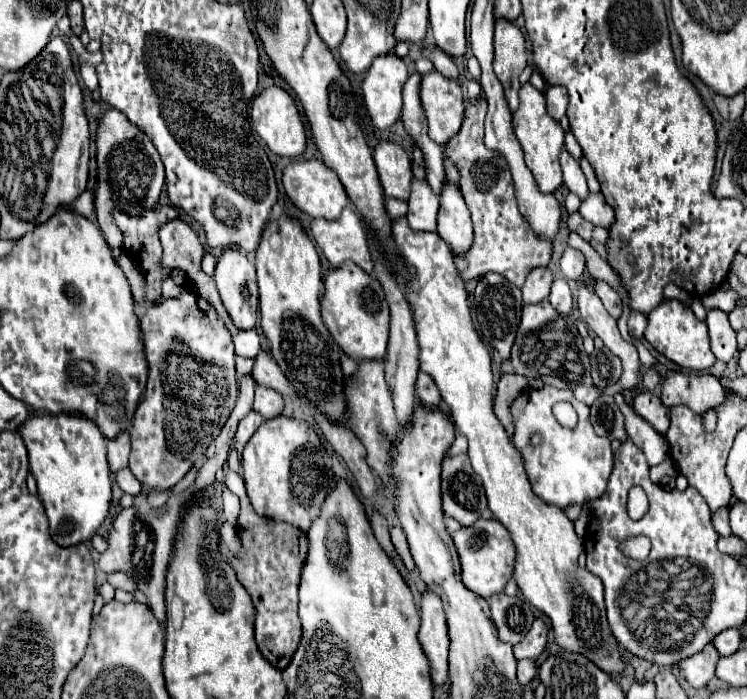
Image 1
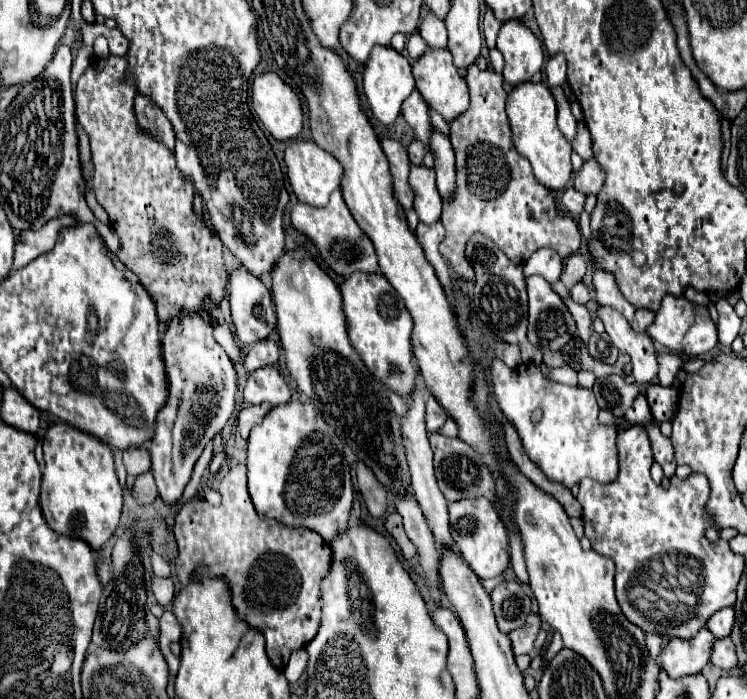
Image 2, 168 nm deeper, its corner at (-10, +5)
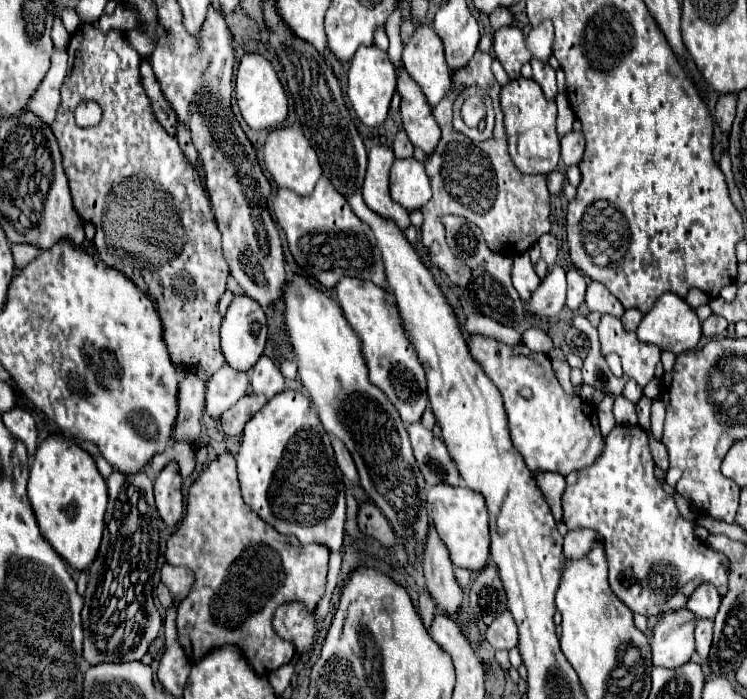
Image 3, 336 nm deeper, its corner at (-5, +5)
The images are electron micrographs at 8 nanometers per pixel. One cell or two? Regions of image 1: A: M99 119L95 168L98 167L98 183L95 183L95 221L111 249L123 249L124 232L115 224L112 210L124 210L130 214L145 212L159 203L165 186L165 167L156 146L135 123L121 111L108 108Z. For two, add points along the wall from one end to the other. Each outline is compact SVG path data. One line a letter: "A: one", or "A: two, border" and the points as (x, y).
A: one

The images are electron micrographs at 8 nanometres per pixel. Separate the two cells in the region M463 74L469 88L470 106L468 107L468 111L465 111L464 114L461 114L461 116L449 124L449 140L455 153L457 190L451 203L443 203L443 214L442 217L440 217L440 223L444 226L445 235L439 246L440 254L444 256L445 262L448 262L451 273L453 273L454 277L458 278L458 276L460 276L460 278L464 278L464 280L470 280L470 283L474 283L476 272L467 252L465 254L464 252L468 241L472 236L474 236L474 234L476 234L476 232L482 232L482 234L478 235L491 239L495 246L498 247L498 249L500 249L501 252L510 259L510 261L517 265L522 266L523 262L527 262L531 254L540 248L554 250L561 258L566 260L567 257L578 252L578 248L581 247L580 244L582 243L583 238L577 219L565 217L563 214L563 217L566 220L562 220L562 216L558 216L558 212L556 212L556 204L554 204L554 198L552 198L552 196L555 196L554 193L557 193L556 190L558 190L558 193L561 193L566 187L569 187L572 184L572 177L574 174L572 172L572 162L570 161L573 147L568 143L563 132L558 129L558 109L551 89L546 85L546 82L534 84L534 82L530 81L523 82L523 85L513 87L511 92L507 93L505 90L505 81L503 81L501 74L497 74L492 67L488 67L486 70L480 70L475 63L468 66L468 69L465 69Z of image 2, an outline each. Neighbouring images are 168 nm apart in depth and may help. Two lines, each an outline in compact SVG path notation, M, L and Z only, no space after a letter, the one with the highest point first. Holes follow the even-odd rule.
M474 63L464 71L465 81L469 88L470 106L468 111L461 114L449 124L449 140L455 153L457 190L451 203L443 203L443 214L440 223L444 226L445 235L439 246L439 251L448 262L454 277L475 281L475 267L471 263L466 250L466 245L476 232L484 238L491 239L498 249L517 265L527 262L531 254L540 248L554 250L561 258L578 252L583 241L577 219L558 216L556 204L554 204L554 192L548 191L546 186L536 181L530 161L516 150L511 123L506 110L508 93L505 90L505 81L501 74L497 74L492 67L486 70L478 69Z
M523 82L508 93L506 110L511 123L516 150L530 161L536 181L548 191L561 193L572 184L573 166L570 161L573 147L558 129L558 109L551 89L546 82Z

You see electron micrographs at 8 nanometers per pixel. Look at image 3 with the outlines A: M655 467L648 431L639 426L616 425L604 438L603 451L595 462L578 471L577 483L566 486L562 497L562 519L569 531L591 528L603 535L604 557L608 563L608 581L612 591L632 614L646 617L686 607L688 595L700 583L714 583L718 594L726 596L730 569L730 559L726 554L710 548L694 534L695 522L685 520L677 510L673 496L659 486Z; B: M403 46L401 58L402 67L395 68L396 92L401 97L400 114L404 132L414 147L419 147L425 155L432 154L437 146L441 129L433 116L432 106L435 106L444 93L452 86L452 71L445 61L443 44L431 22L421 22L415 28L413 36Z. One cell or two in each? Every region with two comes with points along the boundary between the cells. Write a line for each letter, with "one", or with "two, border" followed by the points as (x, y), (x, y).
A: one
B: two, border (404, 67), (404, 70), (416, 82), (422, 91), (423, 97), (431, 106)

